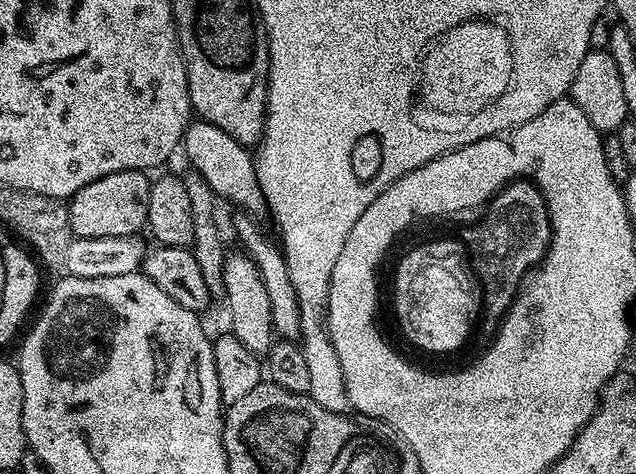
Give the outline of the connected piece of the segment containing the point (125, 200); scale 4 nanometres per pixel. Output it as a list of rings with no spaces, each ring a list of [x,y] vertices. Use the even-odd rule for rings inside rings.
[[[119,170],[95,182],[87,182],[68,201],[69,225],[74,237],[119,238],[136,236],[147,224],[147,202],[149,201],[150,177],[142,170]]]

